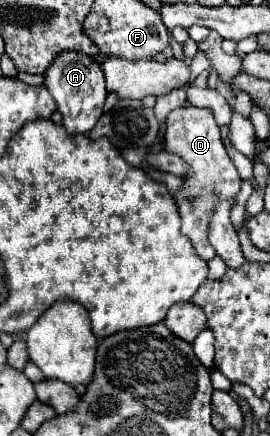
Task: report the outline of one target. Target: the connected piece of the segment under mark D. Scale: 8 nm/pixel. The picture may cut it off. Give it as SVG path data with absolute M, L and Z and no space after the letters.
M179 106L175 108L169 116L167 116L167 132L165 132L165 150L169 150L171 154L177 154L179 158L183 158L189 168L187 168L187 174L183 176L183 184L179 188L179 192L173 196L175 198L175 204L179 208L179 214L181 214L181 234L185 234L191 242L193 242L193 248L199 256L203 256L203 260L211 260L215 256L215 250L213 246L209 244L209 222L211 222L211 214L213 214L213 208L217 204L217 200L231 200L239 194L241 190L241 178L237 174L237 168L233 166L231 158L227 156L227 150L221 142L221 132L219 132L219 126L211 114L211 110L203 110L203 108L195 108L195 106Z

